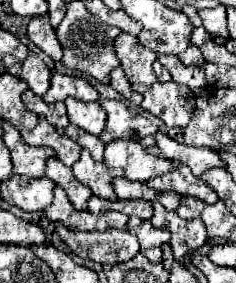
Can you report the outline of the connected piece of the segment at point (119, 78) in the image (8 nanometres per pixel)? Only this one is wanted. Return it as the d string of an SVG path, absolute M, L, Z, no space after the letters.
M116 67L116 69L110 73L110 85L112 85L122 97L126 97L126 99L132 97L132 87L130 87L130 83L128 83L122 67Z

